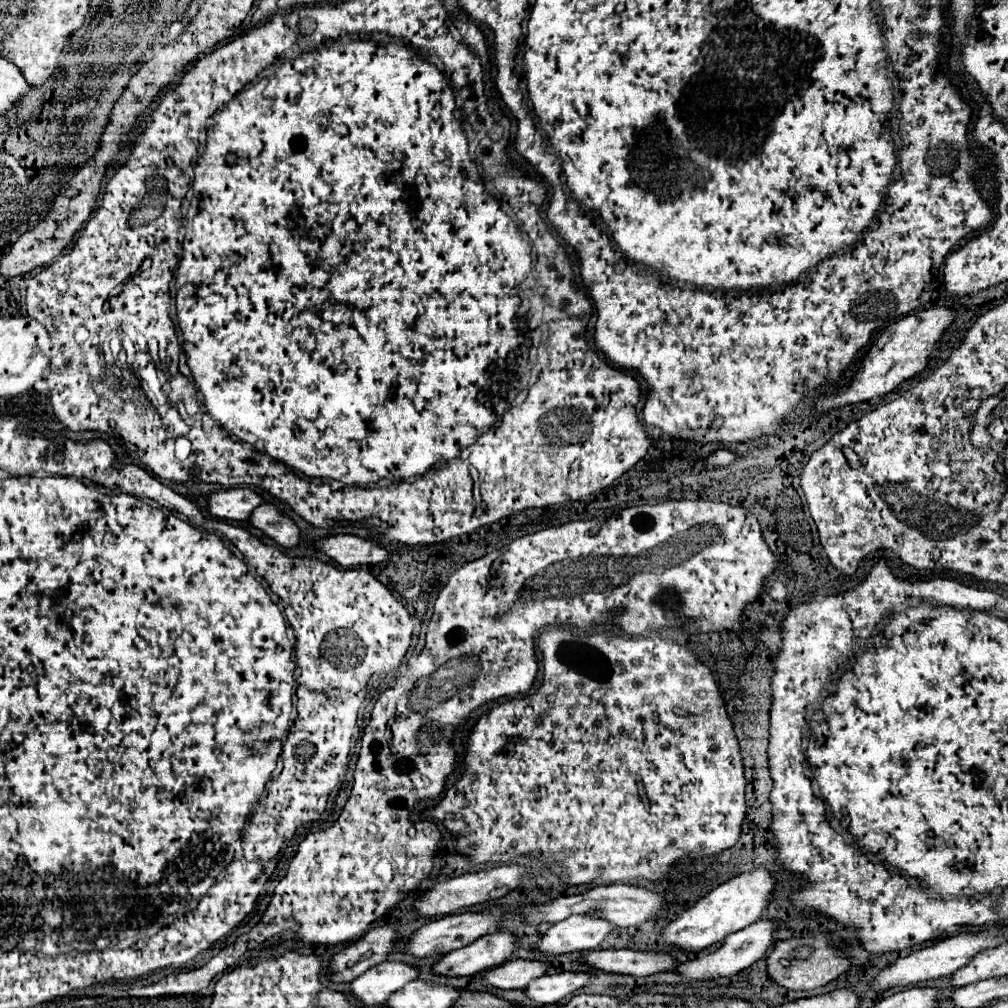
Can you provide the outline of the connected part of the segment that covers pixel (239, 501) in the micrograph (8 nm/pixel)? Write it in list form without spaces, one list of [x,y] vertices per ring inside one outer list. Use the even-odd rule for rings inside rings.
[[[248,487],[220,489],[210,495],[208,509],[214,517],[220,517],[220,519],[248,521],[248,517],[252,515],[252,509],[256,509],[256,505],[262,505],[262,503],[264,503],[264,497]]]

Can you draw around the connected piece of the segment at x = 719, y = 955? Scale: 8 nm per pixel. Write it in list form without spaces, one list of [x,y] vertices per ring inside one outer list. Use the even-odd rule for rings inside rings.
[[[760,919],[756,923],[752,923],[750,927],[726,937],[726,941],[720,945],[718,951],[706,955],[706,957],[698,957],[696,961],[688,961],[688,963],[682,963],[678,967],[680,973],[686,975],[686,979],[718,979],[718,977],[730,977],[734,975],[736,971],[742,971],[746,967],[750,967],[752,963],[760,961],[760,959],[766,959],[768,951],[772,949],[774,945],[774,935],[776,931],[780,929],[780,923],[778,921],[770,921],[770,919]]]

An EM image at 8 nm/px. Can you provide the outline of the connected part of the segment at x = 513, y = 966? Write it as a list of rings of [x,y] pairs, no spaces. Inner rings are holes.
[[[512,959],[500,967],[490,969],[482,981],[498,989],[522,989],[524,985],[528,985],[528,981],[546,975],[548,967],[550,967],[548,961]]]

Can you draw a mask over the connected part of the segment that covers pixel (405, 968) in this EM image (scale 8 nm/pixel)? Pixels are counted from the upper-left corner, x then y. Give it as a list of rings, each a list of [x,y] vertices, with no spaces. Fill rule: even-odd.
[[[386,961],[376,965],[376,969],[368,969],[360,977],[350,983],[350,991],[364,1005],[380,1005],[384,1003],[396,989],[402,989],[408,981],[414,981],[420,975],[420,969],[414,965],[406,965],[402,961]]]

